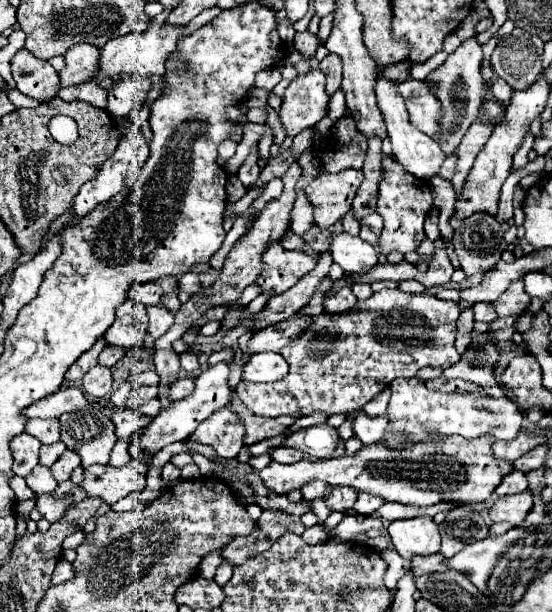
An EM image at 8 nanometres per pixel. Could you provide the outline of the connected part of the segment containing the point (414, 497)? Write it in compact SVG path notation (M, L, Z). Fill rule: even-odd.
M490 435L480 439L464 439L464 437L446 437L444 441L428 441L410 445L408 449L386 449L380 443L362 447L354 457L338 457L326 461L298 461L292 465L280 465L272 461L258 475L262 483L274 491L276 495L286 495L292 489L300 489L304 483L318 479L328 485L346 485L356 491L364 491L370 495L378 495L384 501L396 501L416 507L436 505L440 501L456 501L462 505L474 505L486 501L492 491L500 485L502 477L510 473L514 467L508 461L492 457Z

